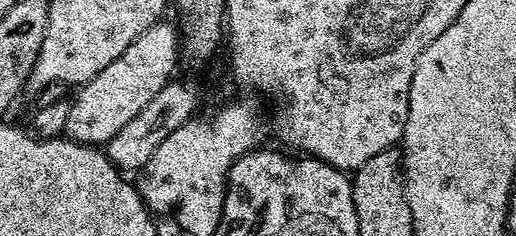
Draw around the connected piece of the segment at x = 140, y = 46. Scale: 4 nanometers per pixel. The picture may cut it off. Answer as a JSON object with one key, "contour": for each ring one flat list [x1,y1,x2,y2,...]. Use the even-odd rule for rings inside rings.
{"contour":[[164,24,151,25,134,39,134,43,130,43,130,47,126,47,126,51,122,51,118,59,114,59,114,63,110,63,110,67,102,67,94,79,75,90,76,101,70,104,70,115,64,128,68,140,103,146,168,84,175,74,172,72,176,69,176,59,178,61,178,29,175,24]]}

